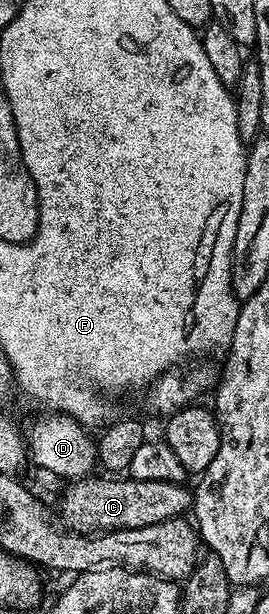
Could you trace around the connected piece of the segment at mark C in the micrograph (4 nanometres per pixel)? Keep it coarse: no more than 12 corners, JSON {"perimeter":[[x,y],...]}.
{"perimeter":[[105,478],[67,485],[58,520],[85,534],[175,520],[184,484]]}

